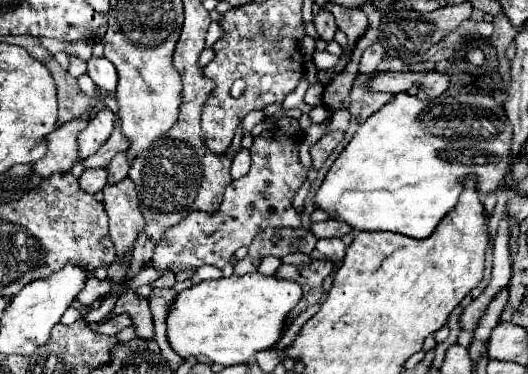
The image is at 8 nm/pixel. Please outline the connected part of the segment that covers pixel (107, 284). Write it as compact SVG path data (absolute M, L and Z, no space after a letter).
M91 276L91 278L85 282L83 290L79 292L77 300L79 300L81 304L85 304L85 306L91 306L97 298L105 298L105 296L109 294L109 288L111 288L111 280L109 280L109 278L107 278L107 280L97 280L95 276Z

